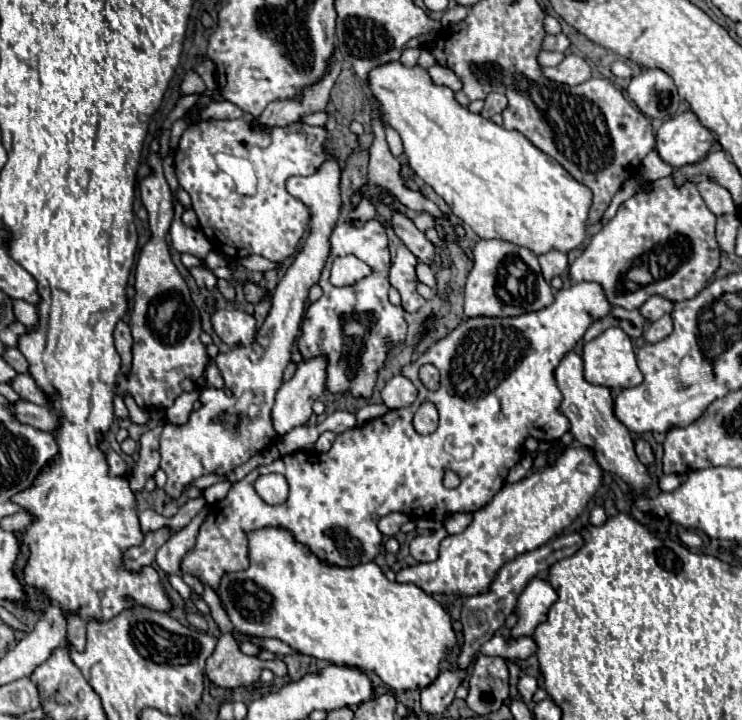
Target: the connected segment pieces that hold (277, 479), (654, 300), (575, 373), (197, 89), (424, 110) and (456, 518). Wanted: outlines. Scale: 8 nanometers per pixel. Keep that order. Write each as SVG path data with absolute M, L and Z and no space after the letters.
M281 474L259 476L254 486L268 504L282 504L288 498L288 482Z
M652 296L642 308L640 308L640 314L648 320L648 322L654 322L654 320L658 320L660 316L664 316L664 314L670 314L672 312L672 302L670 300L664 300L664 298L660 298L660 296Z
M576 352L566 354L554 374L556 374L556 384L564 396L560 404L560 412L568 416L572 424L570 432L574 434L574 438L582 446L594 452L594 458L604 472L612 472L620 476L624 482L632 486L632 490L638 490L638 492L644 490L650 484L648 470L634 454L634 440L630 436L630 430L614 414L614 398L610 388L586 382L582 372L582 358Z
M188 70L182 84L180 84L180 96L188 96L188 94L200 94L204 92L206 86L202 82L202 78L194 72L194 70Z
M402 62L376 66L368 74L368 86L380 104L382 122L400 134L404 154L414 174L432 186L450 210L480 238L502 238L516 246L526 246L538 256L552 248L570 252L584 242L592 192L584 184L576 182L554 158L538 150L522 132L506 130L504 126L470 112L468 106L456 100L454 90L434 84L428 70L420 64L414 68L408 68Z
M452 514L450 518L446 518L444 526L450 534L460 534L464 532L464 528L472 522L472 516L470 514Z

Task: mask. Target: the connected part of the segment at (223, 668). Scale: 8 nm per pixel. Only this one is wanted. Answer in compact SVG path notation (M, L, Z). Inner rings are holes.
M206 586L206 590L204 590L204 600L206 600L206 604L210 606L212 618L214 618L214 622L216 622L218 628L220 628L220 636L218 636L216 648L214 648L212 656L206 660L206 676L210 678L212 684L216 684L216 686L220 686L220 688L228 688L228 690L234 690L234 688L240 688L240 686L250 686L250 684L258 682L260 672L262 672L264 668L270 668L276 676L286 676L286 664L284 664L280 658L274 658L274 660L266 662L266 660L256 658L256 656L246 656L246 654L242 654L238 642L236 642L234 636L232 636L232 634L234 634L232 622L228 620L224 608L220 606L220 598L218 598L216 592L214 592L212 588L208 588L208 586Z

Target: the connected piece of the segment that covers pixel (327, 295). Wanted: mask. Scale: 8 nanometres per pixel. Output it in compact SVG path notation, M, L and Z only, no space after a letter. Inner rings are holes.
M368 220L362 228L350 226L350 224L338 224L332 230L330 236L330 254L328 254L328 264L324 264L324 272L320 276L320 288L322 296L308 306L304 320L302 320L302 336L298 340L298 348L302 352L304 360L310 360L312 356L328 356L328 380L326 380L326 390L332 394L340 392L350 392L354 398L370 398L372 390L376 386L378 372L386 366L386 362L392 358L392 352L400 348L406 342L406 332L408 332L408 322L404 320L404 308L402 306L392 306L388 302L388 268L390 268L390 252L388 252L388 238L380 222ZM354 254L362 262L366 262L372 268L372 274L352 286L342 286L334 288L328 278L330 278L330 266L336 256L346 256Z

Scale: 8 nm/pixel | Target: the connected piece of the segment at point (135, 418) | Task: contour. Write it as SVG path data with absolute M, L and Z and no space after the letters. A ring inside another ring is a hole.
M124 394L124 402L126 402L126 408L128 408L128 412L130 412L132 422L134 422L134 424L146 424L148 412L142 410L142 408L132 400L132 396L128 396L128 394Z

